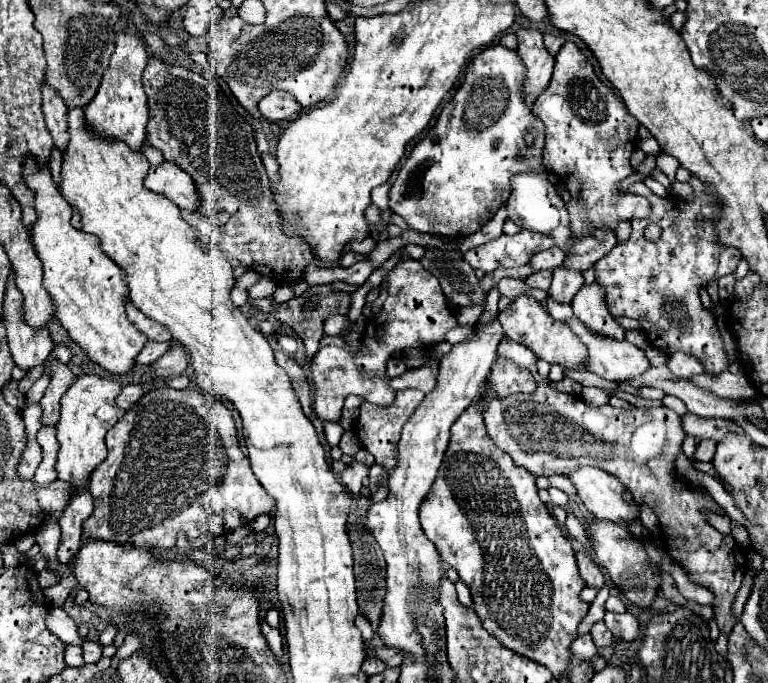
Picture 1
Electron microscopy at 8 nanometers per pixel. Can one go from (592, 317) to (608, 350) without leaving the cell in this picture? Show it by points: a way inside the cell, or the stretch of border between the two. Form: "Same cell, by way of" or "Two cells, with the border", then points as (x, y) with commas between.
Two cells, with the border (574, 316), (577, 316), (578, 320), (581, 320), (582, 324), (586, 325), (586, 328), (592, 329), (602, 336), (614, 337), (614, 340), (625, 339)

